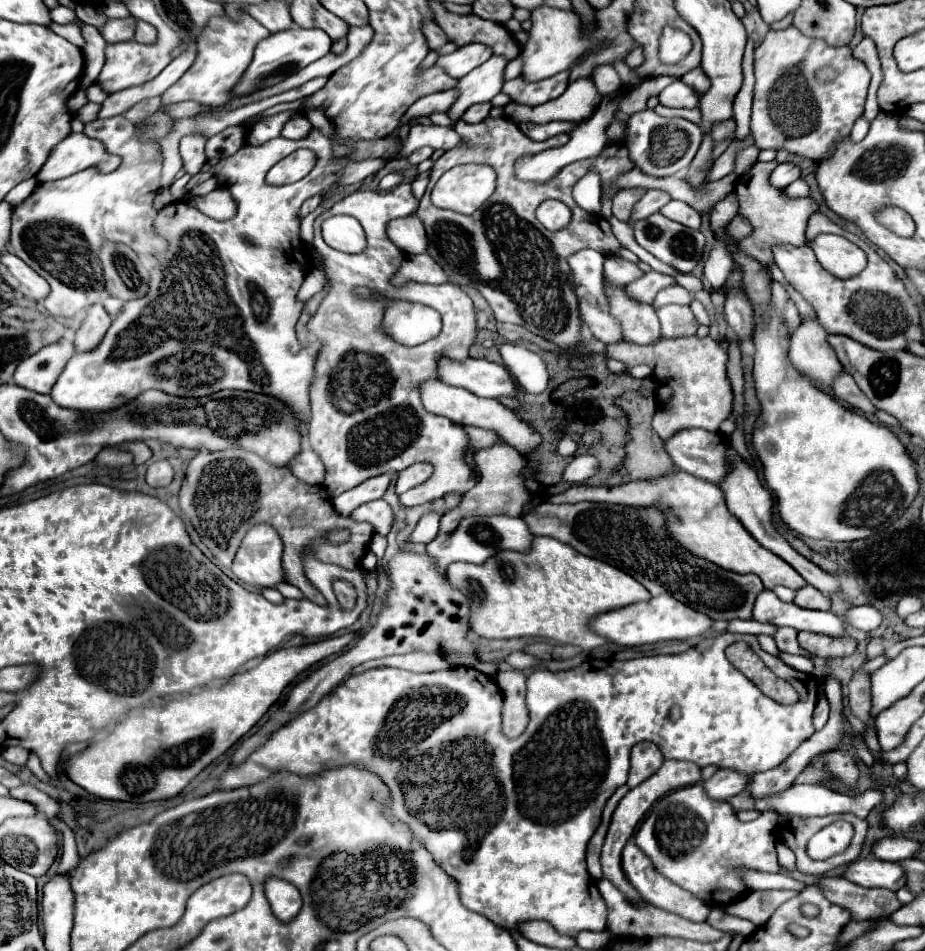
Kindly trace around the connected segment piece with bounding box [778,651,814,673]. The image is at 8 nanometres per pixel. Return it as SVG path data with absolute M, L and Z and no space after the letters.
M778 653L778 659L782 659L786 665L790 665L792 669L796 671L802 671L802 673L812 673L814 669L814 663L810 657L804 657L804 655L790 655L790 653Z

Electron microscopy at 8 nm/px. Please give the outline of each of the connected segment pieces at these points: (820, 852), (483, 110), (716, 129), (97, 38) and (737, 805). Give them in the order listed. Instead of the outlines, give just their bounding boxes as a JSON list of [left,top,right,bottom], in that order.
[[808,821,852,861],[462,103,490,123],[712,119,736,143],[82,23,106,87],[728,787,754,811]]

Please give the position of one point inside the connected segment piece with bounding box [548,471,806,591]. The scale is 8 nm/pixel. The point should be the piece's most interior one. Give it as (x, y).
(698, 518)

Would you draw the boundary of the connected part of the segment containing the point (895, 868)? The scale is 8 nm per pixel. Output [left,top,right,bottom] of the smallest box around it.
[844,857,906,891]

